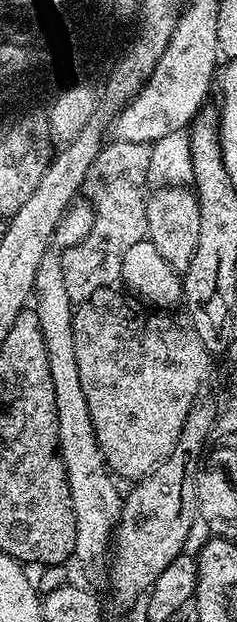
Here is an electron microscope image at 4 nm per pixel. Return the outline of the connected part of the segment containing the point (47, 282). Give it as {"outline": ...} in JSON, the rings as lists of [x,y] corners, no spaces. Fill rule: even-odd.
{"outline":[[[80,199],[68,206],[51,237],[48,249],[42,255],[34,288],[34,301],[36,299],[34,308],[40,317],[44,342],[48,345],[50,371],[54,379],[56,414],[60,424],[58,452],[64,461],[64,470],[68,476],[68,486],[76,516],[74,557],[75,560],[85,561],[88,565],[100,565],[104,561],[104,556],[106,556],[105,561],[109,556],[110,546],[114,541],[114,530],[120,520],[122,493],[116,490],[115,483],[117,482],[105,462],[103,453],[100,452],[100,445],[96,441],[96,432],[92,426],[92,416],[86,403],[86,395],[82,391],[82,379],[78,379],[78,363],[74,359],[74,339],[72,338],[74,302],[66,291],[60,258],[63,250],[79,243],[96,224],[96,215],[92,212],[92,206],[87,200]]]}

